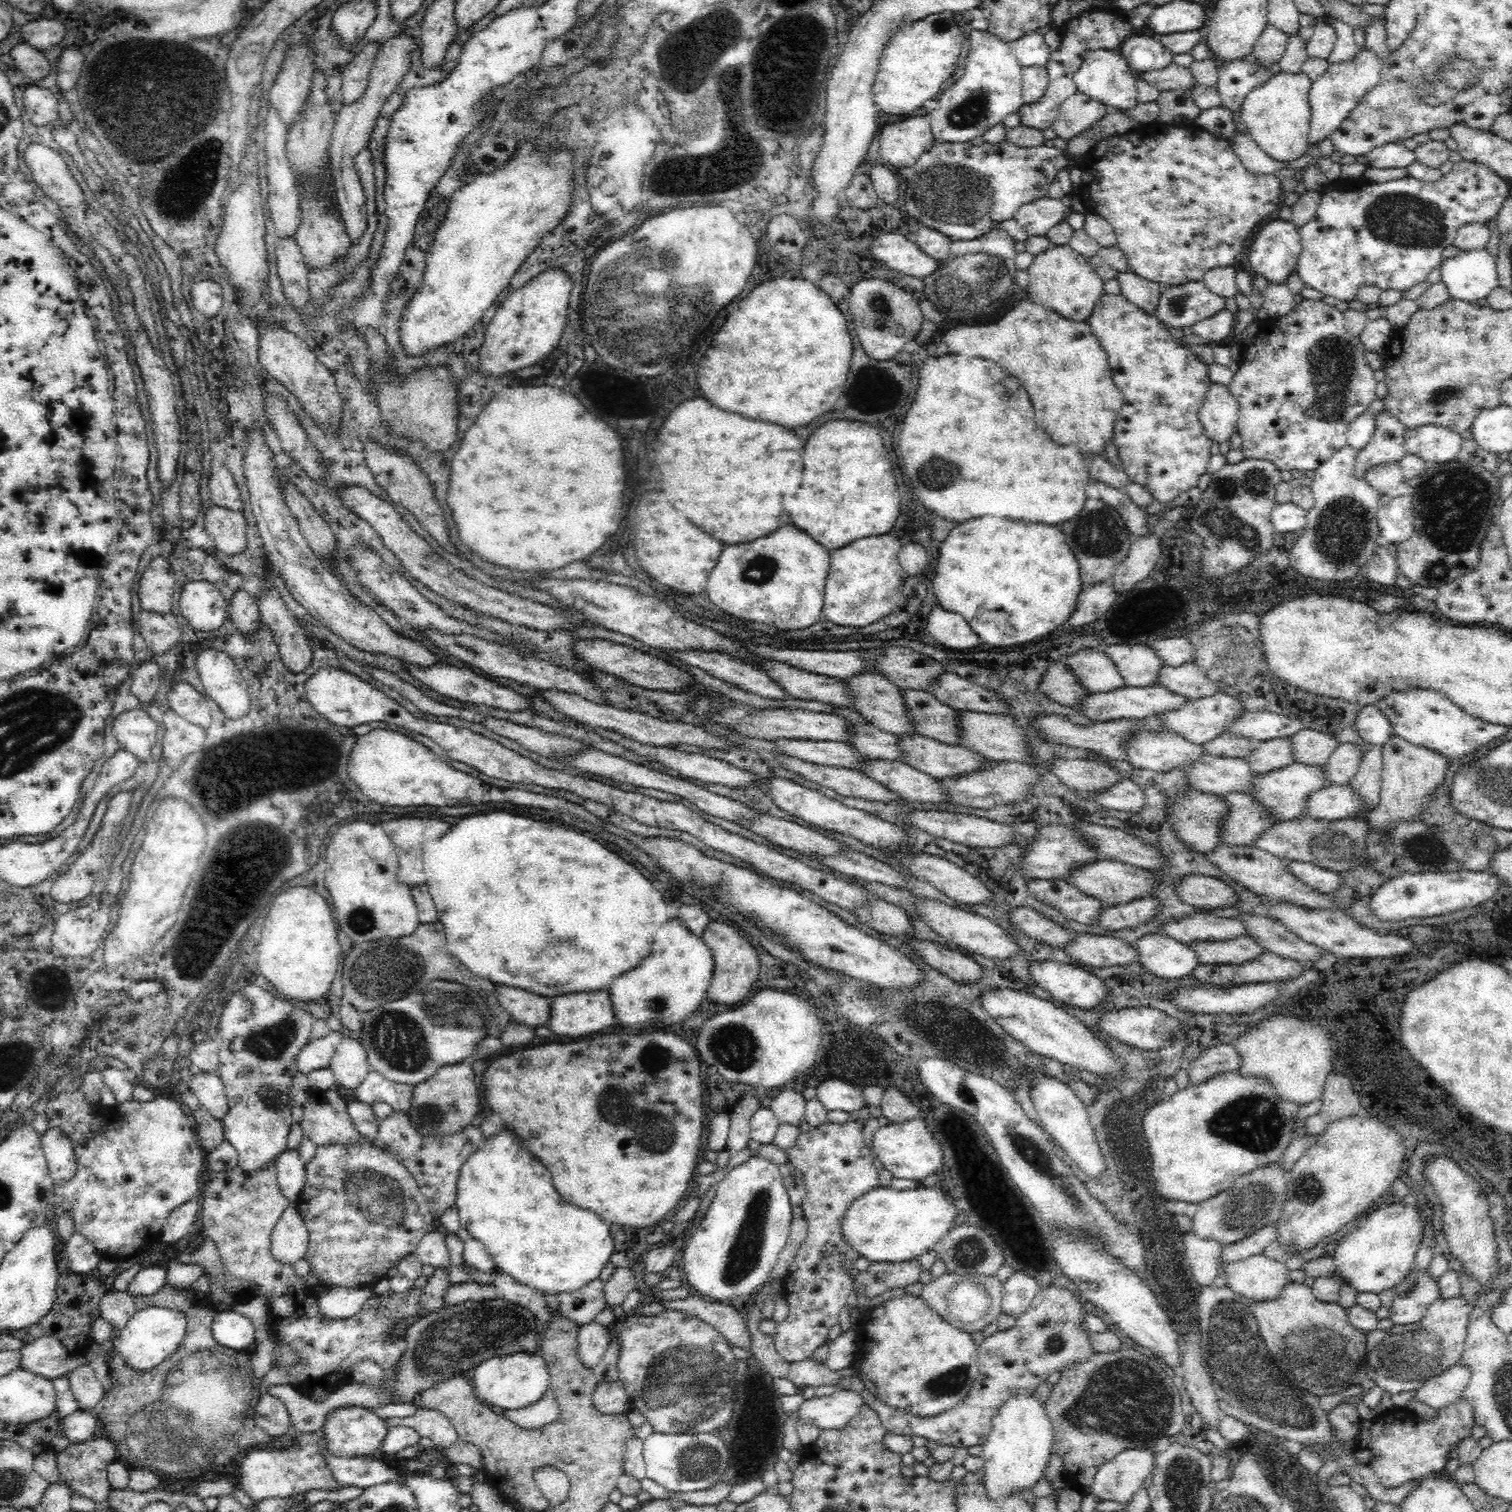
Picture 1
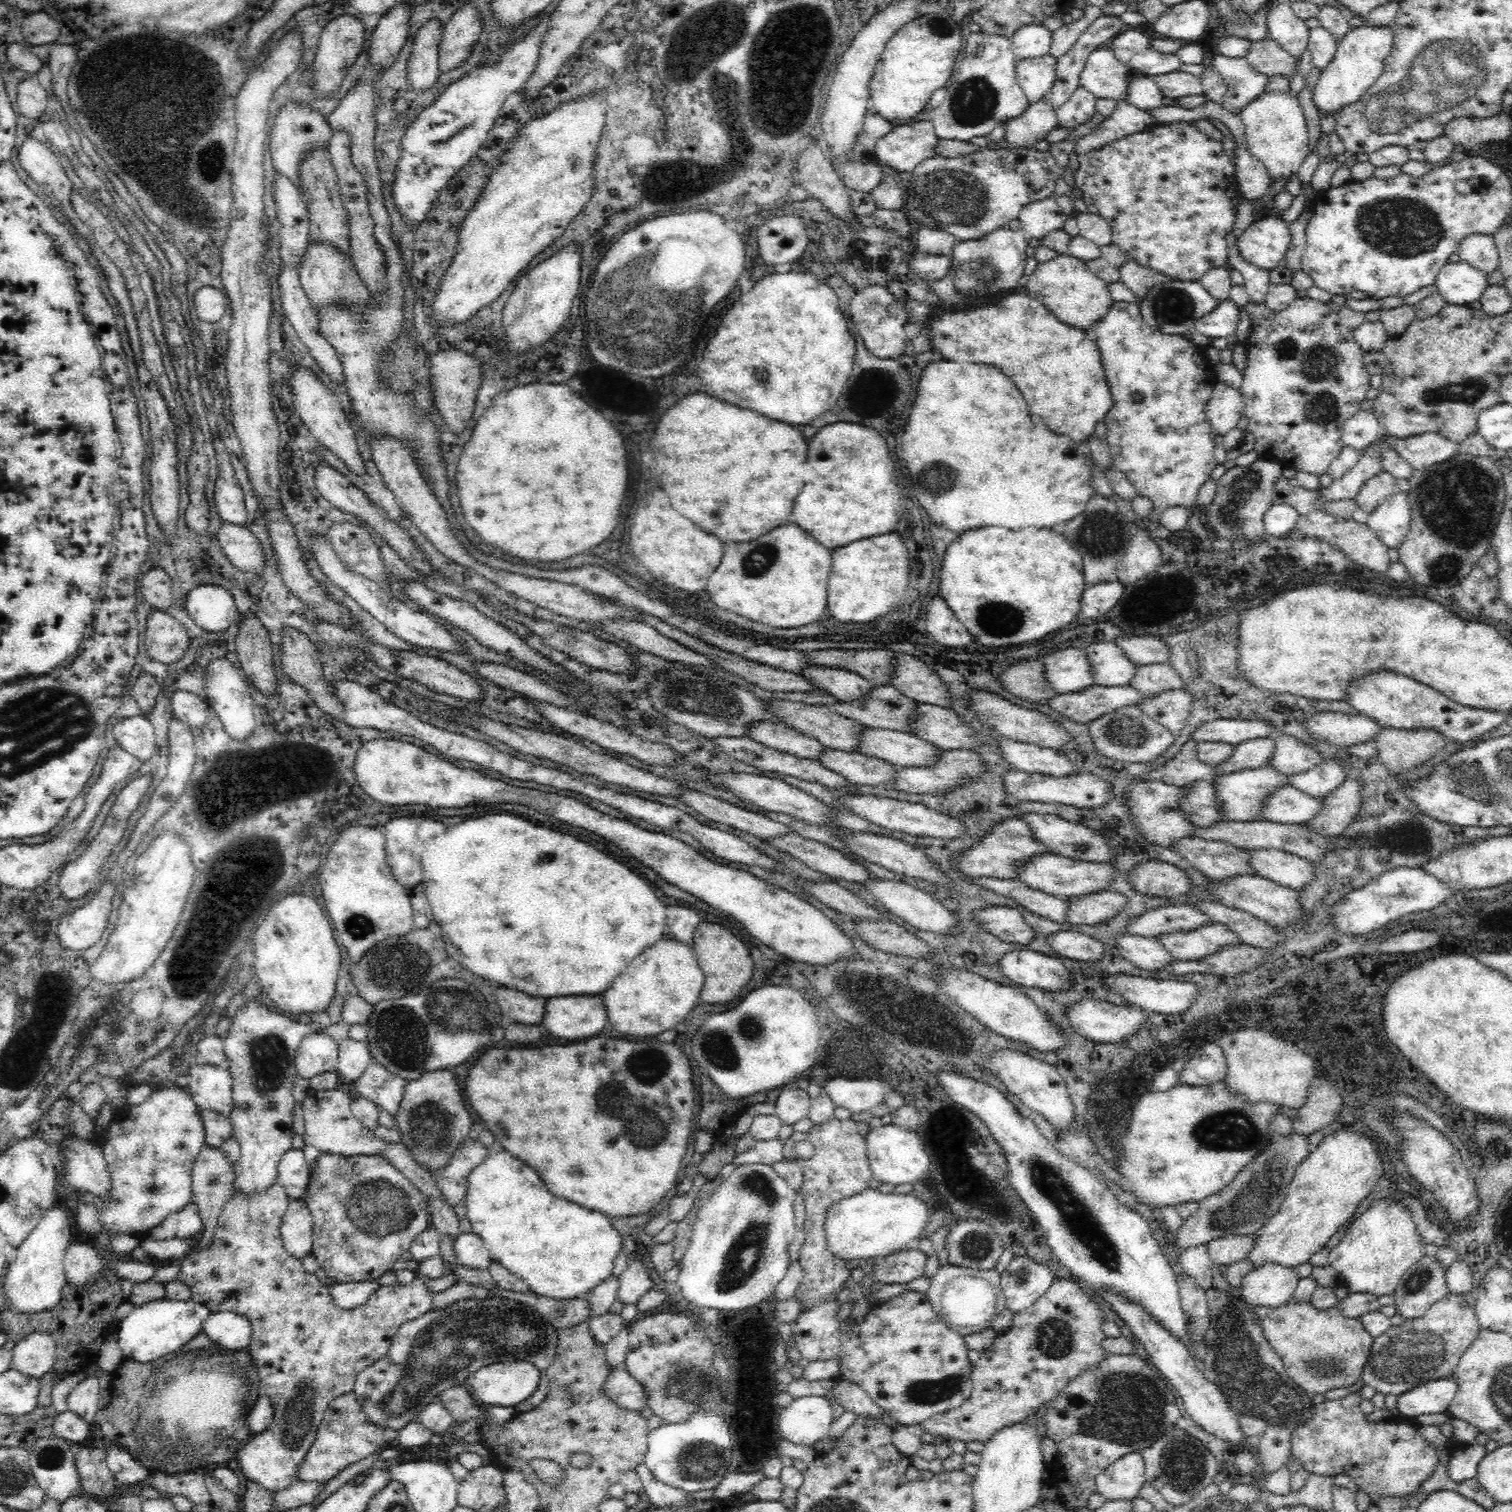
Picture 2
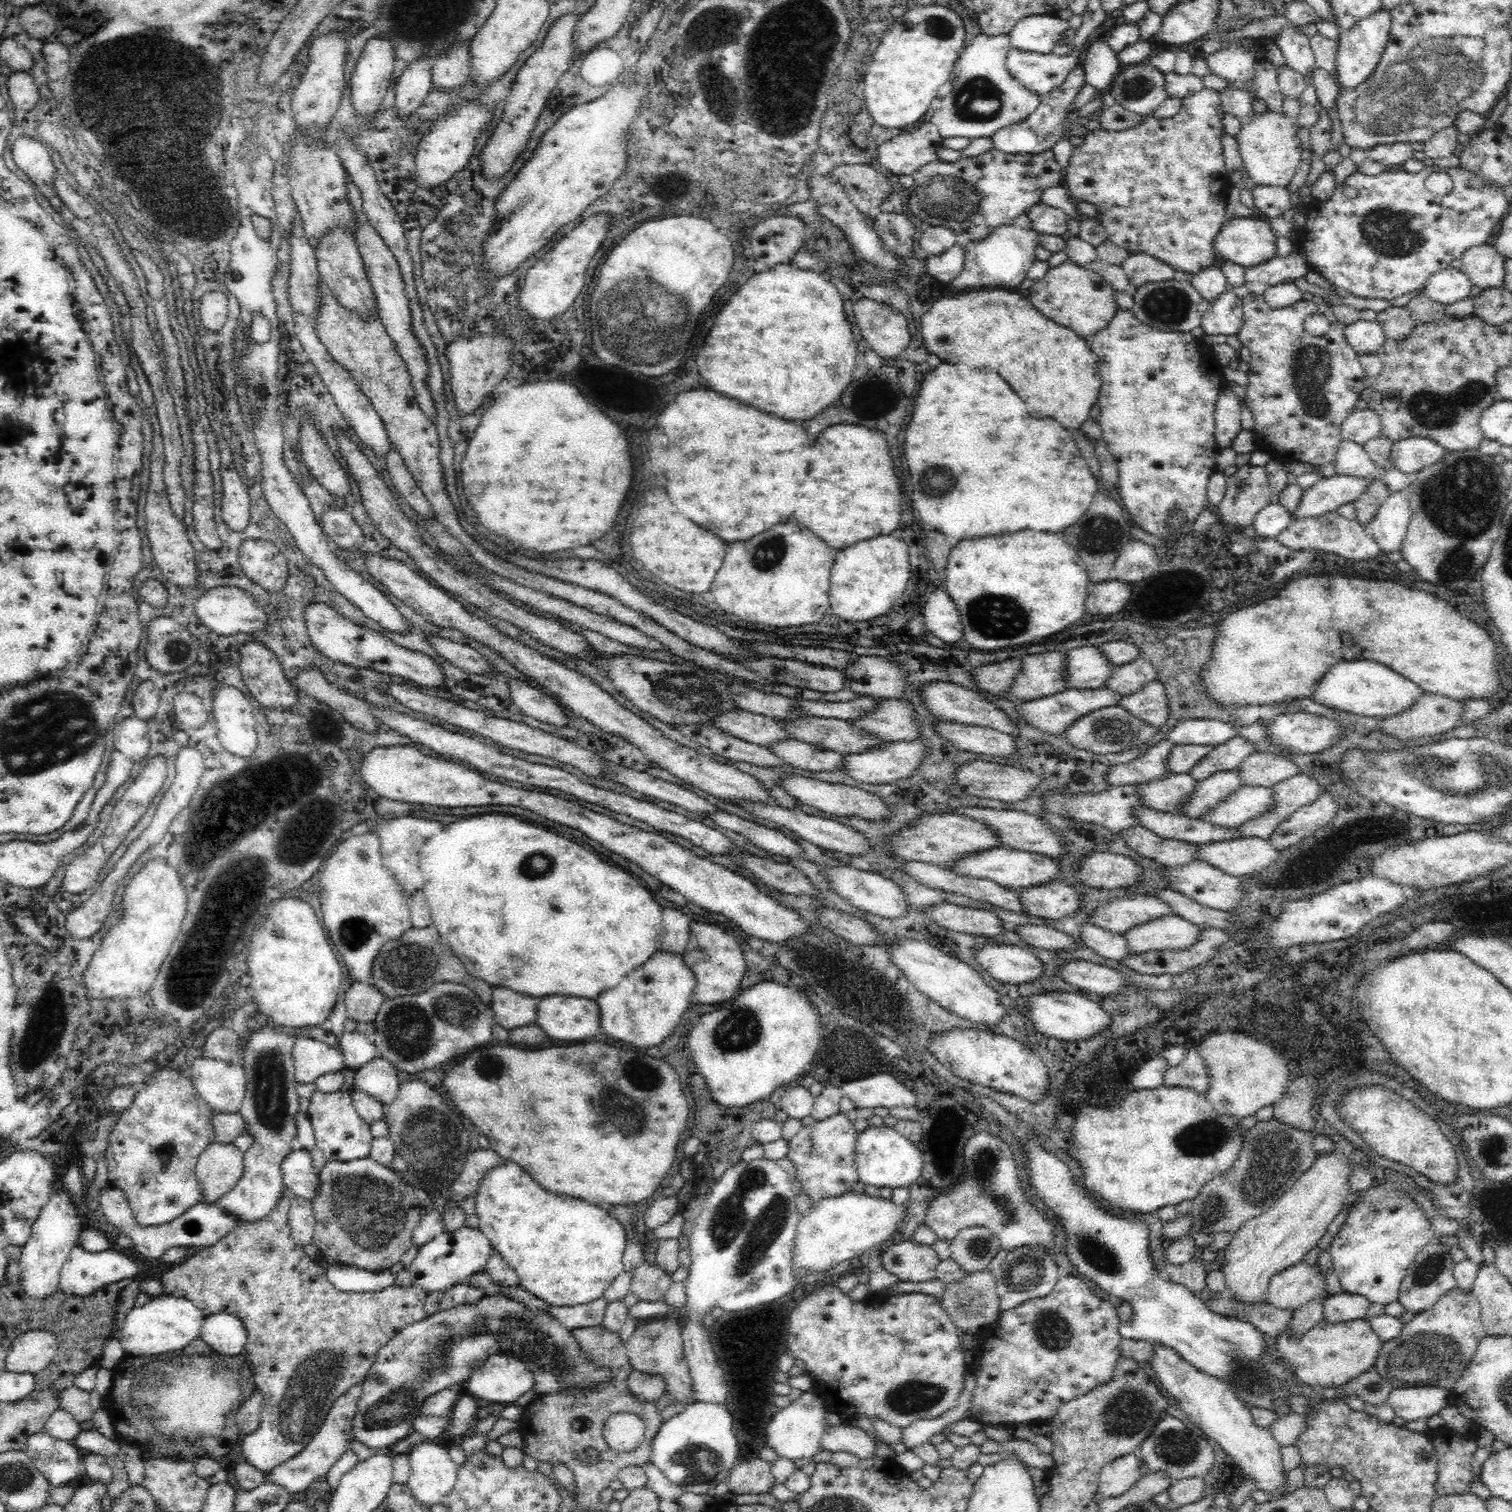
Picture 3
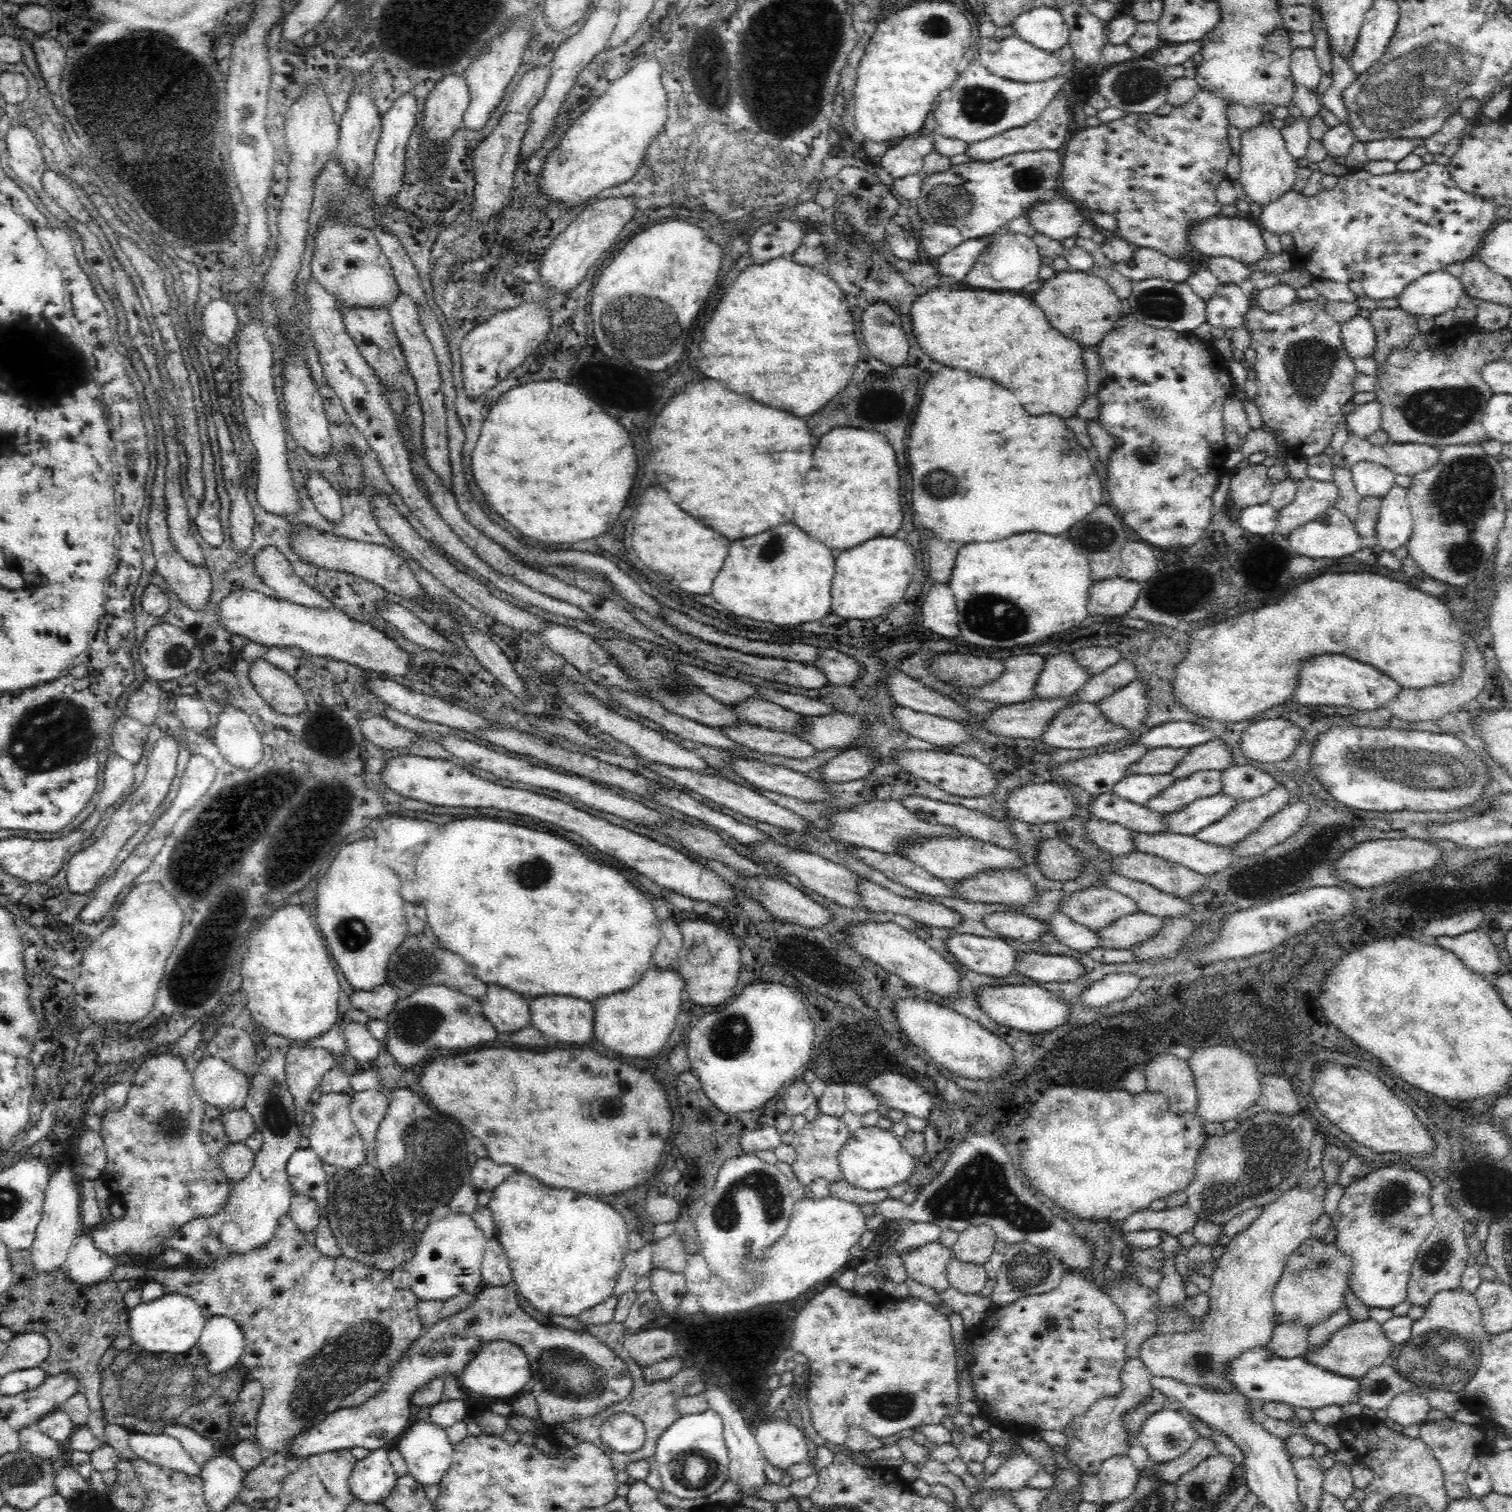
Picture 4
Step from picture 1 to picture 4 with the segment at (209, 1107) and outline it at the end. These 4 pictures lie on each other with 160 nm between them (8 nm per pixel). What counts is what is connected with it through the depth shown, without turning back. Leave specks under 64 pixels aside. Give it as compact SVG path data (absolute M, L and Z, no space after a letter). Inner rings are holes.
M205 1056L193 1071L193 1087L204 1102L212 1104L222 1115L243 1108L250 1079L224 1059Z

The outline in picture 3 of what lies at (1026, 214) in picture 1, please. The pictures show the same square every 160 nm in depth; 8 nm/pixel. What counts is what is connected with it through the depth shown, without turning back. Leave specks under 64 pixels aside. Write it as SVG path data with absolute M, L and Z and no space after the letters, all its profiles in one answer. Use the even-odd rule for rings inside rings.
M1037 203L1025 211L1032 222L1032 228L1039 234L1052 234L1063 236L1067 230L1069 216L1060 209Z

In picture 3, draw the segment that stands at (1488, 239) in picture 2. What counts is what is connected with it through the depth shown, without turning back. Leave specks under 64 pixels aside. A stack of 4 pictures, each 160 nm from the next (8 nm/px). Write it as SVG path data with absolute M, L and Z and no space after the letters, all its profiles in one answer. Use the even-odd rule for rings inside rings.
M1492 243L1468 247L1461 256L1461 270L1468 280L1482 290L1504 287L1504 257L1498 254Z

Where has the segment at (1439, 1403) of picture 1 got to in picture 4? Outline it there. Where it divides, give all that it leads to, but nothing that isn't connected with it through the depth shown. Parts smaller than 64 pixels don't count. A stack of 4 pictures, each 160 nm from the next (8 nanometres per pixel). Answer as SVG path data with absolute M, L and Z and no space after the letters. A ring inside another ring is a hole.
M1412 1391L1397 1394L1386 1406L1386 1415L1394 1423L1406 1427L1418 1427L1428 1419L1431 1407L1424 1395Z

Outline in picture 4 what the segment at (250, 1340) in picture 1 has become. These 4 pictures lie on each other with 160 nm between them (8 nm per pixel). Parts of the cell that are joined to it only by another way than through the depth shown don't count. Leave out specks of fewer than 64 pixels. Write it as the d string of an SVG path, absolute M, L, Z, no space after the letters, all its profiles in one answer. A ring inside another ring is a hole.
M216 1315L205 1320L196 1347L208 1356L208 1370L220 1374L238 1367L245 1345L244 1333L238 1324L228 1316Z

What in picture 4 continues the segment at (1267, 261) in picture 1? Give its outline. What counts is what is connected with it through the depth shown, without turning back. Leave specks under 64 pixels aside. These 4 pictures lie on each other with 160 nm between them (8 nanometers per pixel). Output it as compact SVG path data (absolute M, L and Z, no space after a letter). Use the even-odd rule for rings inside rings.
M1215 215L1200 221L1190 233L1190 243L1192 249L1198 250L1204 256L1210 258L1230 257L1245 265L1258 262L1262 258L1262 254L1266 252L1260 230L1246 220L1230 216Z

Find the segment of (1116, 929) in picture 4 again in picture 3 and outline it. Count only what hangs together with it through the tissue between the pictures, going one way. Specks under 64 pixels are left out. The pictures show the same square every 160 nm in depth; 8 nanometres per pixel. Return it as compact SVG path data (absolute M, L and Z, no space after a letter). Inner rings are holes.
M1166 914L1122 932L1124 943L1132 954L1188 948L1198 940L1200 927L1174 914Z

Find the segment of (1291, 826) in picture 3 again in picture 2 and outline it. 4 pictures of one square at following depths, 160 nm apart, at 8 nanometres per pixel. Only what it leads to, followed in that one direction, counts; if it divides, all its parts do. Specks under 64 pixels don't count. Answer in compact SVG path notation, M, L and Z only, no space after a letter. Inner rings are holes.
M1345 777L1345 781L1338 788L1320 800L1321 808L1317 814L1302 826L1311 828L1315 835L1336 838L1343 834L1362 804L1360 792L1360 781Z

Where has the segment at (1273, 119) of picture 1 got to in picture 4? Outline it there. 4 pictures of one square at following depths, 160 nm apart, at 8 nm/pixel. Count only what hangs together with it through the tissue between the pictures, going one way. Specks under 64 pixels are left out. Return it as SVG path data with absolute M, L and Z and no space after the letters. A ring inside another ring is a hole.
M1267 120L1262 126L1244 131L1241 136L1241 151L1238 152L1240 172L1236 180L1240 186L1239 193L1245 196L1245 200L1259 204L1262 208L1291 191L1296 180L1298 164L1286 150L1282 137L1281 130L1274 128Z

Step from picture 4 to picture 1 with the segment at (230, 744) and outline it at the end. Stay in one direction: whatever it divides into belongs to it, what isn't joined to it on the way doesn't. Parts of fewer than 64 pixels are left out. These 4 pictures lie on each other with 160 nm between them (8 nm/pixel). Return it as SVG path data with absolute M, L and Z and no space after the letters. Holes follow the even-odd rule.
M203 650L197 656L196 666L204 693L223 710L224 716L231 719L244 717L251 707L247 680L228 654Z

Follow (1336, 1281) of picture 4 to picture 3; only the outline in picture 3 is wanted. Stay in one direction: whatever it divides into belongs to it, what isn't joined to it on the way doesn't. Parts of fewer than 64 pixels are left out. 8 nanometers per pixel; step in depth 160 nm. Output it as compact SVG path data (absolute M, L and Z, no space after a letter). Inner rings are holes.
M1302 1259L1273 1276L1266 1302L1280 1310L1293 1312L1311 1302L1324 1302L1330 1296L1326 1285L1329 1271L1322 1273L1318 1262L1310 1264Z

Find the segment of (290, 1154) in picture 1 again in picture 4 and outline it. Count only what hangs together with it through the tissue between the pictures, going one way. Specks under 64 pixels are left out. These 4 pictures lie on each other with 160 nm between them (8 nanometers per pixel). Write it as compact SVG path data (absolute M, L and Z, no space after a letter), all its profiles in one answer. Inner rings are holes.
M310 1148L296 1149L287 1162L287 1173L294 1193L300 1193L318 1203L322 1209L328 1204L329 1171L324 1167L320 1157Z

